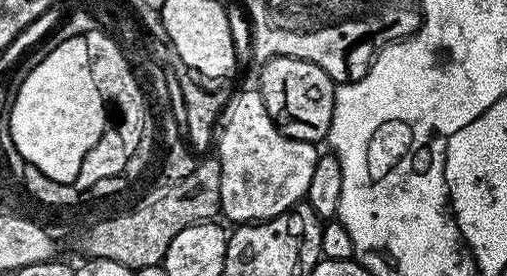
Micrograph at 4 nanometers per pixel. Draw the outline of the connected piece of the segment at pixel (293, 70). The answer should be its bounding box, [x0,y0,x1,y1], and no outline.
[259,57,335,143]

